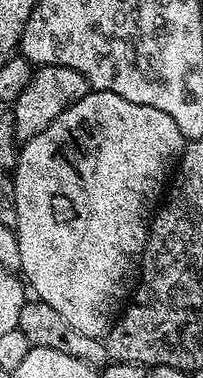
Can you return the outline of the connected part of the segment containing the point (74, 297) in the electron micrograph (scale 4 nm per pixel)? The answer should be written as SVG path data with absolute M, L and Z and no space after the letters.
M88 93L75 108L79 115L61 113L63 135L71 139L71 211L63 211L63 219L47 213L47 251L21 251L21 259L39 259L39 275L26 282L42 302L53 305L77 333L103 339L133 294L152 218L164 198L173 165L183 154L185 140L169 113L130 103L125 97L95 99Z

